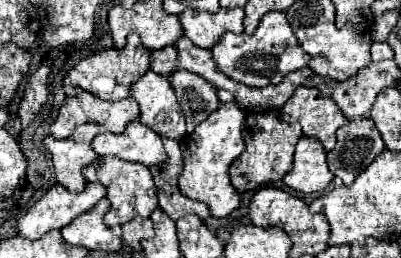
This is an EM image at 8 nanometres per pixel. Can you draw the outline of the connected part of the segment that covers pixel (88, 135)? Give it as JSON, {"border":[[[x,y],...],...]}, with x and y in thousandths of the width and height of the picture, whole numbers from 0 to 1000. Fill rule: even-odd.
{"border":[[[207,481],[182,512],[182,535],[172,543],[137,543],[127,527],[112,535],[112,566],[132,597],[142,705],[157,713],[172,744],[212,736],[217,698],[207,690],[207,651],[252,612],[227,574],[232,535],[252,512],[257,504],[242,481]]]}

